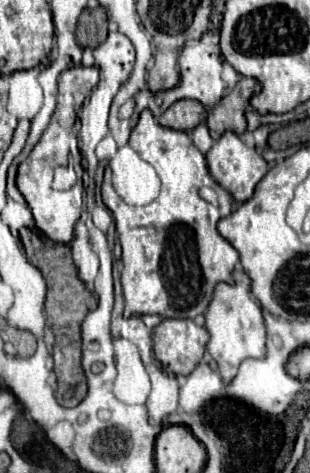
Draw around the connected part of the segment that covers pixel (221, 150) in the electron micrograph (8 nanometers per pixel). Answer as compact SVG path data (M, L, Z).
M224 132L214 146L206 152L206 162L208 162L208 170L212 174L212 178L226 188L236 202L244 202L252 196L256 184L264 178L264 174L268 172L268 164L266 160L252 148L248 148L234 132Z

